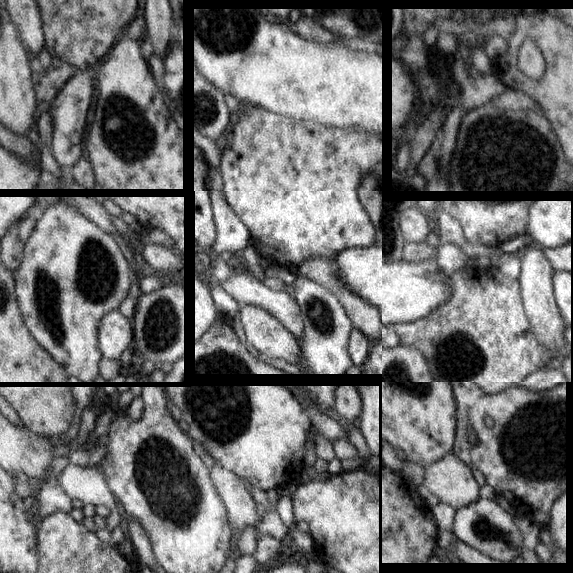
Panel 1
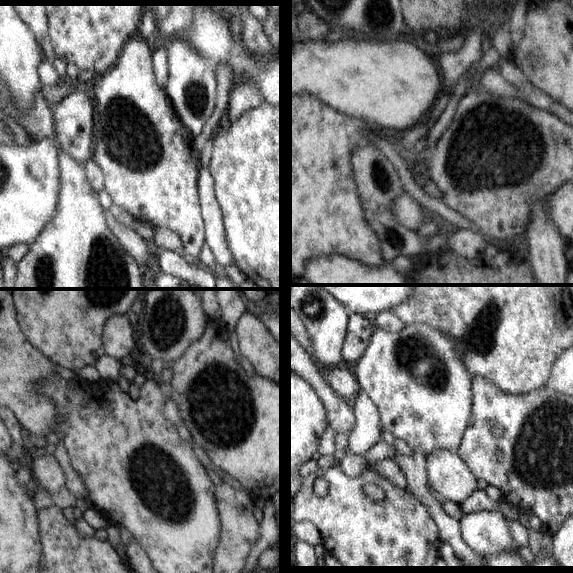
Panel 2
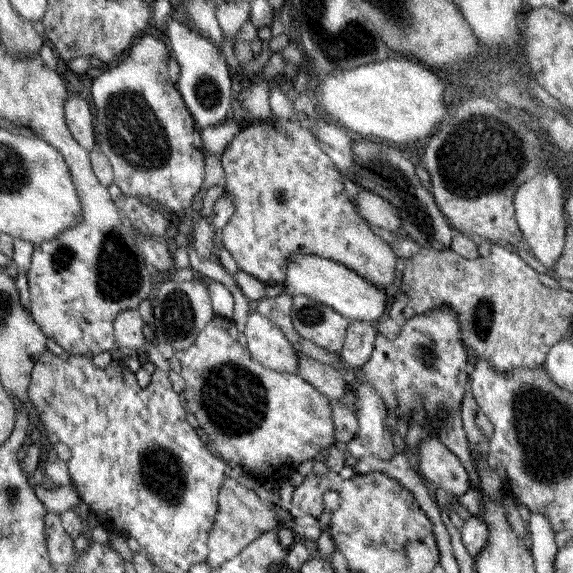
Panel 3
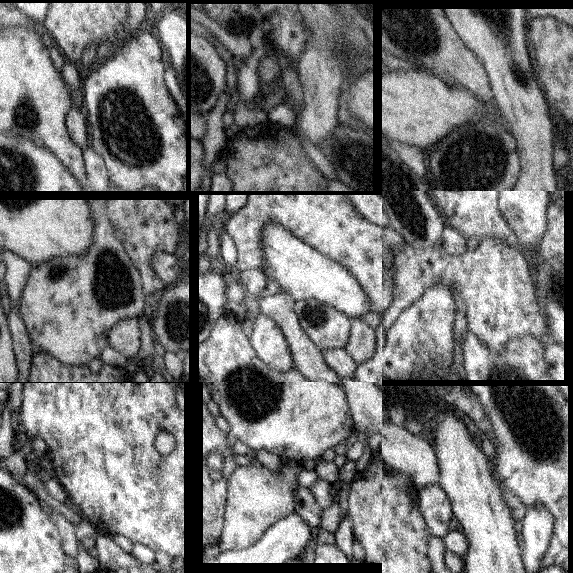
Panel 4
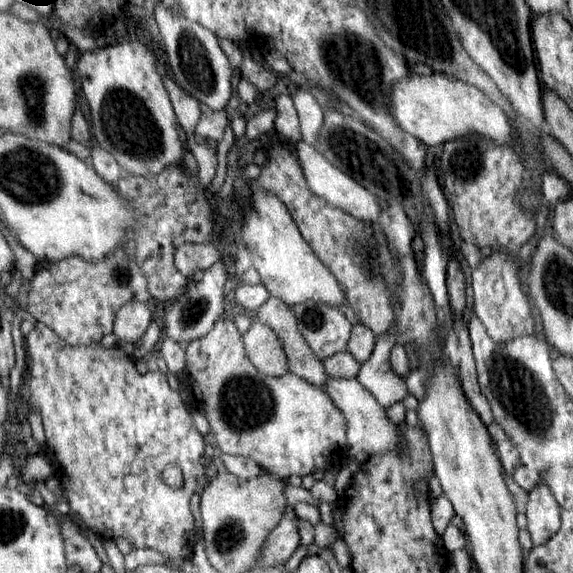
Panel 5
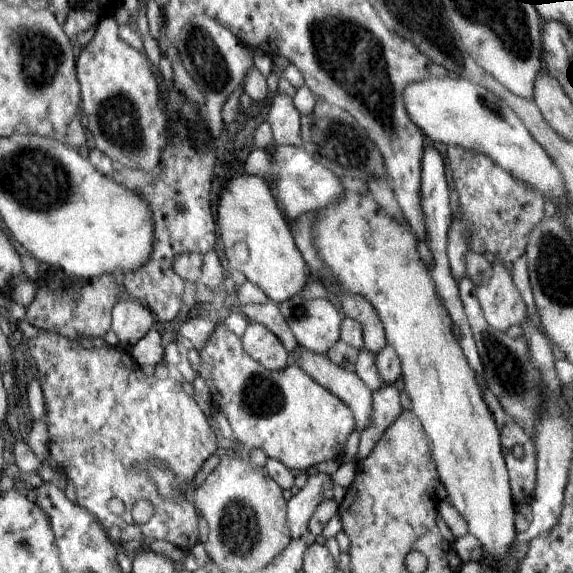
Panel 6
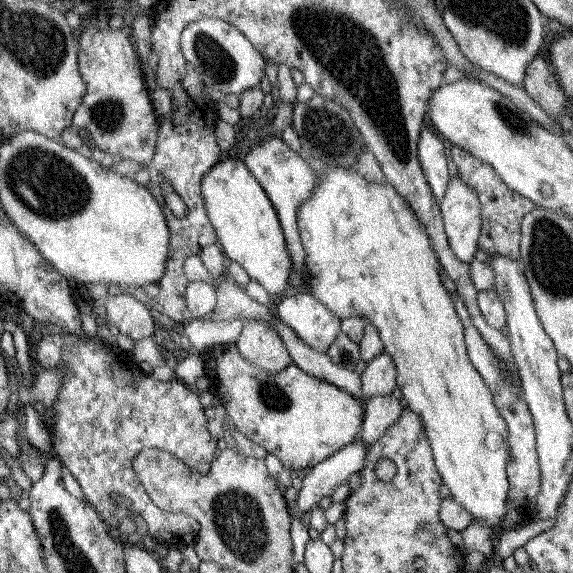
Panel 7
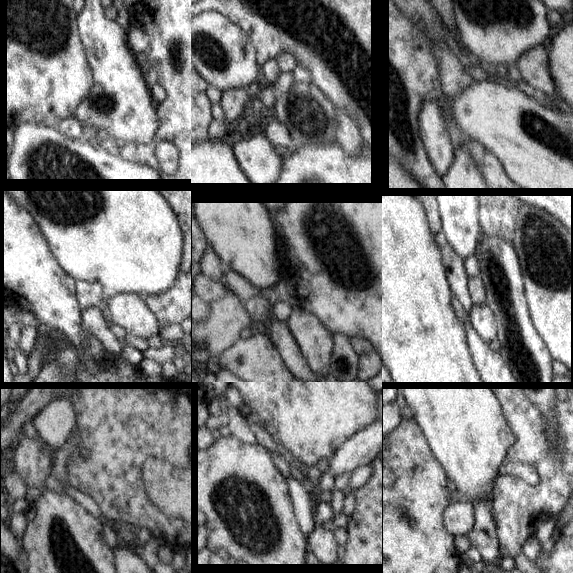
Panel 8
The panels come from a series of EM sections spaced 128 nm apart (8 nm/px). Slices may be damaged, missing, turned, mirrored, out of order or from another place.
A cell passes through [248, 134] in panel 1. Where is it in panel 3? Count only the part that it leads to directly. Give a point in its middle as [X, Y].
[288, 198]

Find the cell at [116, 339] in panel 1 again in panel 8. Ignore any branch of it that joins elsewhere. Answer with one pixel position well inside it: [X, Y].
[128, 310]

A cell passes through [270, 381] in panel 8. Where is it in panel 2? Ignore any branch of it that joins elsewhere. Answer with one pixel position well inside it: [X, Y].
[255, 342]

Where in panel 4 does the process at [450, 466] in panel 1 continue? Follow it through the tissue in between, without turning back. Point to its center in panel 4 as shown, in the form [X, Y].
[373, 412]

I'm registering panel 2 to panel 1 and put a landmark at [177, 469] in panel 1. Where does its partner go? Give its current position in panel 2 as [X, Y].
[172, 474]

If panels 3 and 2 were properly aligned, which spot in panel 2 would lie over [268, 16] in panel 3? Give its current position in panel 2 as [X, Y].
[263, 11]

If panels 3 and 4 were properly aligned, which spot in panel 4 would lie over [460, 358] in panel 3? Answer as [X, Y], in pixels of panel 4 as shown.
[449, 357]

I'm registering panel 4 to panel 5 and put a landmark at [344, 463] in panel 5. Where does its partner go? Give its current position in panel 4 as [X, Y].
[355, 447]

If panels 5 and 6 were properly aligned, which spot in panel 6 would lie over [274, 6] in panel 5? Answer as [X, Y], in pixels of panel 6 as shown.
[278, 1]

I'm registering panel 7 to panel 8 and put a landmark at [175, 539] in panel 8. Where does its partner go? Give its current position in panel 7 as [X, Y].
[174, 533]

